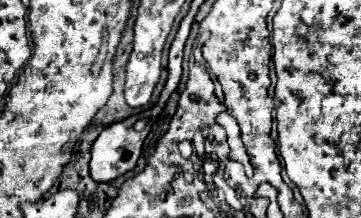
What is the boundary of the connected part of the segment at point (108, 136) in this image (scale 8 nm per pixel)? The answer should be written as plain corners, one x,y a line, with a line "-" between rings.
130,116
122,122
116,122
108,128
102,130
102,134
94,140
92,144
92,160
90,160
90,176
92,180
96,182
112,182
116,180
118,176
126,174
128,170
132,170
140,158
140,152
142,152
142,144
150,132
150,126
146,126
146,130
142,132
136,132
132,126
134,122
138,120
140,116

